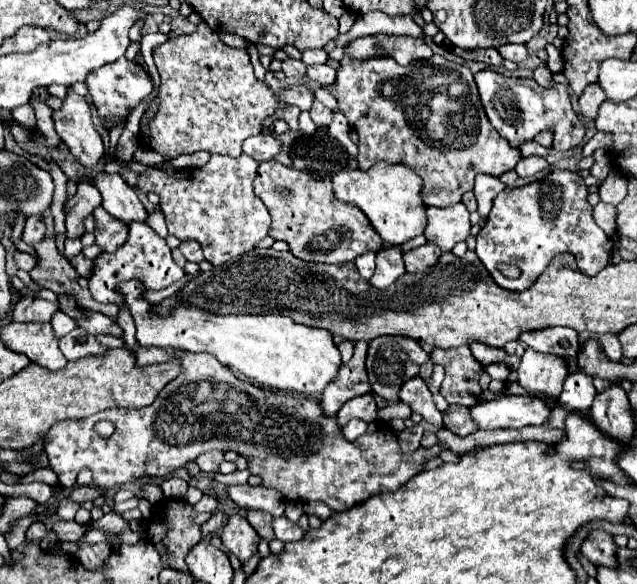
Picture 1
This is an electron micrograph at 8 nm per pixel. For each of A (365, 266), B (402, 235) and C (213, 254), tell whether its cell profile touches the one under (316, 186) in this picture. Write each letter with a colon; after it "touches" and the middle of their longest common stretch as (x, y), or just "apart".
A: touches (367, 251)
B: touches (357, 207)
C: touches (261, 199)

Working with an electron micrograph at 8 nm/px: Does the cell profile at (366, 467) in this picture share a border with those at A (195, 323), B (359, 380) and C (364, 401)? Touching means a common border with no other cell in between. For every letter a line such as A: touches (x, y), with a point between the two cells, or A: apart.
A: touches (230, 370)
B: touches (322, 411)
C: touches (337, 423)

